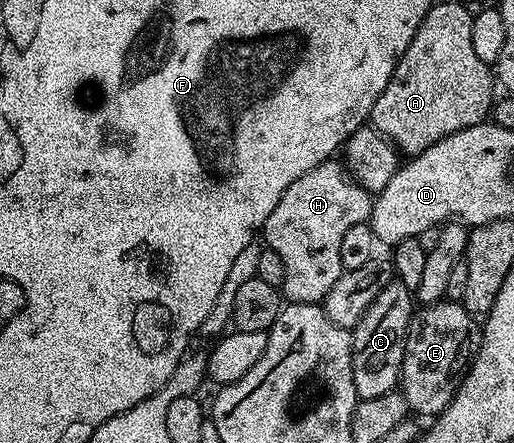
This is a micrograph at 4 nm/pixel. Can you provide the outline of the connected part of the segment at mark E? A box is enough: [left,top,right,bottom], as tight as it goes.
[399,299,482,419]

